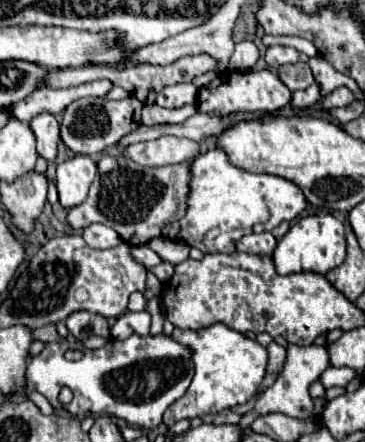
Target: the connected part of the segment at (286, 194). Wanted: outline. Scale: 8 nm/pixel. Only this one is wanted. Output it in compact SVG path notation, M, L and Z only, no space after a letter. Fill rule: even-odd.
M209 148L189 166L193 174L189 210L181 220L167 224L163 228L163 236L171 240L183 240L205 254L233 254L237 240L245 234L251 234L255 224L263 224L267 230L273 230L283 220L295 220L307 208L307 198L299 186L295 186L295 182L273 174L253 174L237 168L229 162L225 150L221 148Z

